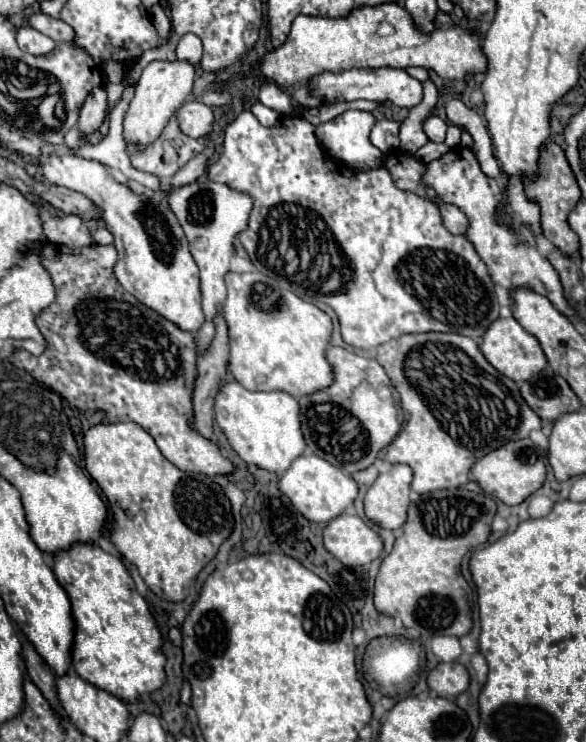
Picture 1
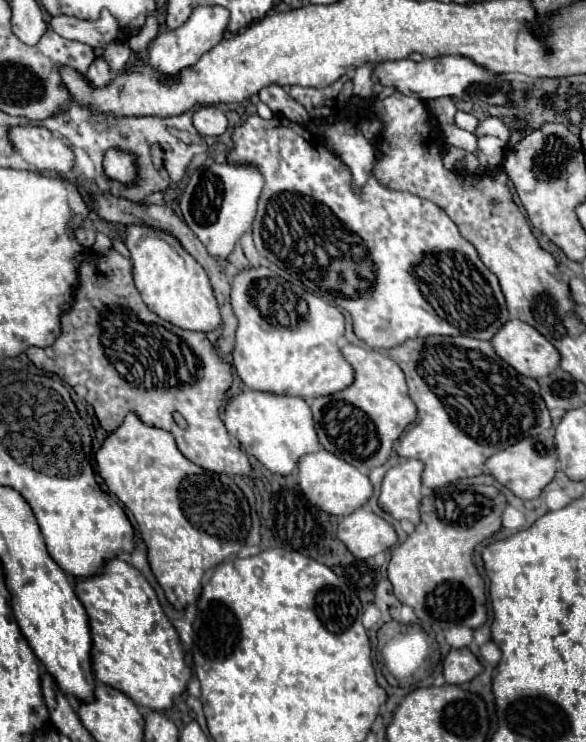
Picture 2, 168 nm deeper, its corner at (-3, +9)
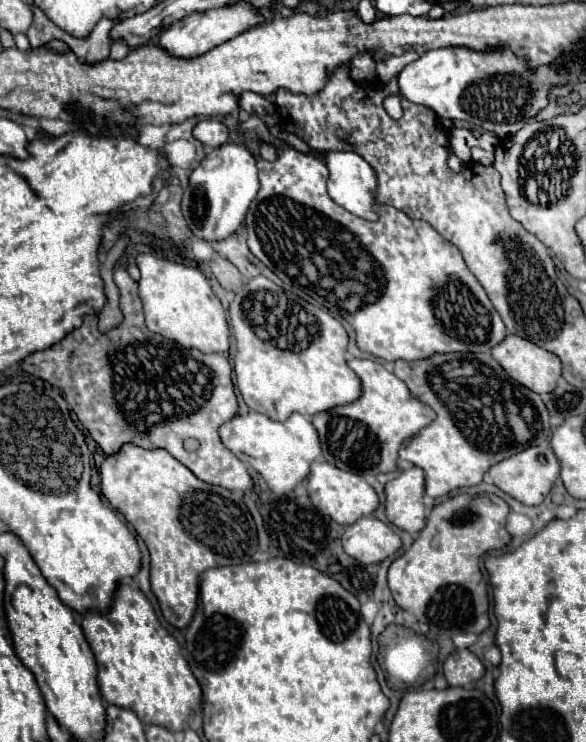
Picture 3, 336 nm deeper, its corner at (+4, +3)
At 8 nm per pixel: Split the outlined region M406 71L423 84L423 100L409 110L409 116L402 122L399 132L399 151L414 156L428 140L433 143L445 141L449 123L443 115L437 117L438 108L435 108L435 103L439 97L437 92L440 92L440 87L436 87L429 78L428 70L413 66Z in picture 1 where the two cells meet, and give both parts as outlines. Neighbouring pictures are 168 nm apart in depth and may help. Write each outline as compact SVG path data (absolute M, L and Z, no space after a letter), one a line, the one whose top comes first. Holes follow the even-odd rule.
M410 67L408 71L411 77L421 81L423 84L423 100L416 107L409 110L409 116L402 122L399 139L400 139L400 152L408 153L414 156L416 151L422 148L428 142L427 135L425 135L422 125L425 118L431 112L437 111L435 103L439 97L440 87L436 85L429 78L428 70L423 67Z
M437 111L431 112L430 115L423 121L422 129L427 135L429 141L433 143L441 143L445 141L446 131L448 129L448 122L445 117L437 117Z

